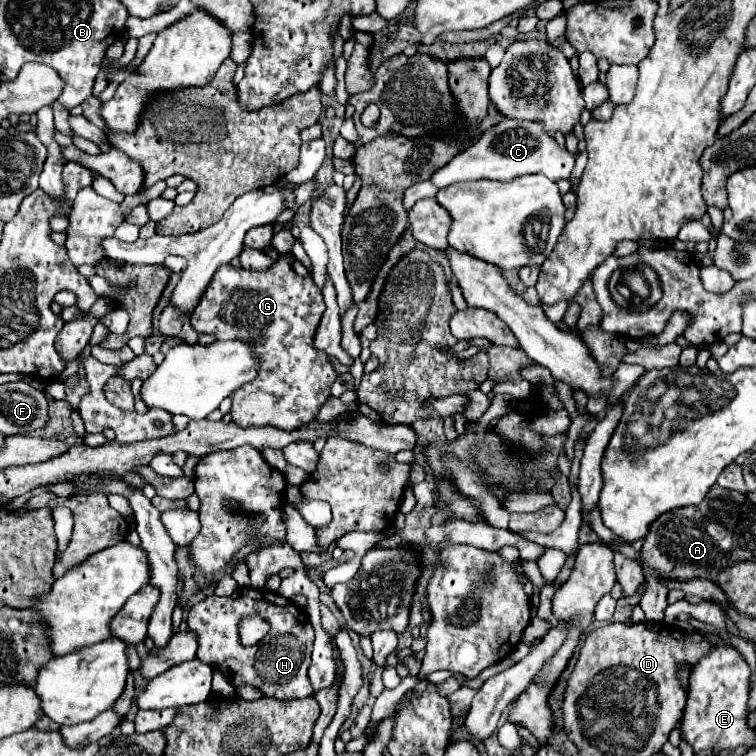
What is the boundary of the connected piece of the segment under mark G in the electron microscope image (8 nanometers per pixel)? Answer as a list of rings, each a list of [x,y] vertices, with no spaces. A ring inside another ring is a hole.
[[[288,254],[288,256],[280,256],[280,260],[274,262],[272,268],[268,268],[268,270],[264,270],[264,272],[250,272],[250,270],[244,270],[244,268],[236,270],[236,268],[232,268],[230,264],[228,264],[228,266],[220,266],[220,270],[216,270],[212,282],[208,284],[206,294],[202,296],[200,304],[196,306],[191,317],[191,325],[198,334],[212,334],[216,340],[236,340],[236,338],[240,338],[240,342],[244,340],[244,342],[252,342],[252,346],[256,346],[256,358],[260,358],[260,374],[256,374],[256,378],[254,378],[252,382],[240,386],[240,390],[232,392],[232,396],[230,396],[230,400],[232,400],[232,410],[230,410],[232,422],[238,424],[238,426],[242,426],[242,428],[248,428],[248,426],[274,426],[274,428],[280,428],[280,430],[296,430],[296,428],[304,426],[304,422],[312,422],[312,418],[316,418],[318,410],[322,408],[322,404],[330,398],[330,388],[332,388],[332,384],[336,382],[336,378],[340,376],[340,374],[334,370],[332,362],[328,360],[328,354],[324,354],[322,350],[316,350],[316,348],[314,348],[316,326],[320,324],[320,318],[322,318],[324,310],[326,310],[324,300],[322,300],[322,292],[320,292],[320,288],[316,288],[312,276],[306,276],[306,278],[298,276],[298,274],[292,270],[292,264],[290,264],[290,262],[292,262],[292,256],[290,256],[290,254]]]

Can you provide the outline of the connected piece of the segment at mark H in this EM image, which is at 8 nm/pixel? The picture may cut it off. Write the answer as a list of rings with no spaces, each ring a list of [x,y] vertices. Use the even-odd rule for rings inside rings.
[[[236,588],[232,596],[208,596],[202,602],[194,604],[188,612],[188,630],[196,634],[200,648],[198,658],[206,664],[216,662],[224,674],[224,678],[234,686],[250,684],[262,690],[264,696],[292,700],[306,698],[314,694],[312,684],[308,680],[310,654],[314,644],[314,628],[308,620],[308,614],[300,610],[292,600],[280,596],[272,590],[256,590],[256,588]],[[242,614],[260,614],[270,622],[270,634],[256,646],[242,646],[238,642],[238,620]]]

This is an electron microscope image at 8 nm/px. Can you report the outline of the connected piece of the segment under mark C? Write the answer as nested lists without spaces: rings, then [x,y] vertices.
[[[504,118],[500,124],[486,130],[478,142],[474,142],[464,152],[456,154],[446,166],[432,174],[432,184],[436,188],[446,188],[454,182],[464,180],[512,180],[524,174],[544,174],[550,180],[568,178],[574,168],[576,156],[568,152],[564,146],[558,146],[556,140],[544,130],[542,122],[528,122],[528,120],[508,120]]]

